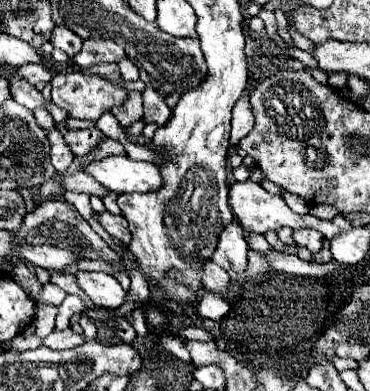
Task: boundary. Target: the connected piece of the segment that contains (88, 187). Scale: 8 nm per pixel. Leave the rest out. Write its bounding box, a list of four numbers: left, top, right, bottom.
[60,173,110,197]

